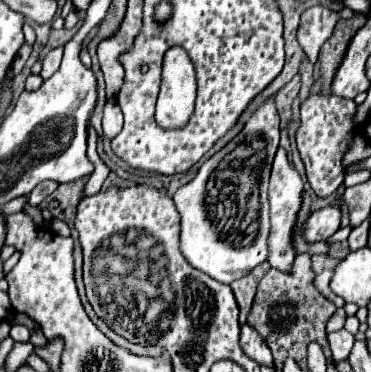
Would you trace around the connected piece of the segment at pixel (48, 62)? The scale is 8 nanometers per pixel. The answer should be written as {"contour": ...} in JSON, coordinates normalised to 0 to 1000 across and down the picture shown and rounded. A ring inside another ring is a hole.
{"contour":[[[156,126],[132,140],[132,148],[116,159],[116,191],[111,191],[116,212],[132,212],[159,185],[167,153],[170,126]]]}

